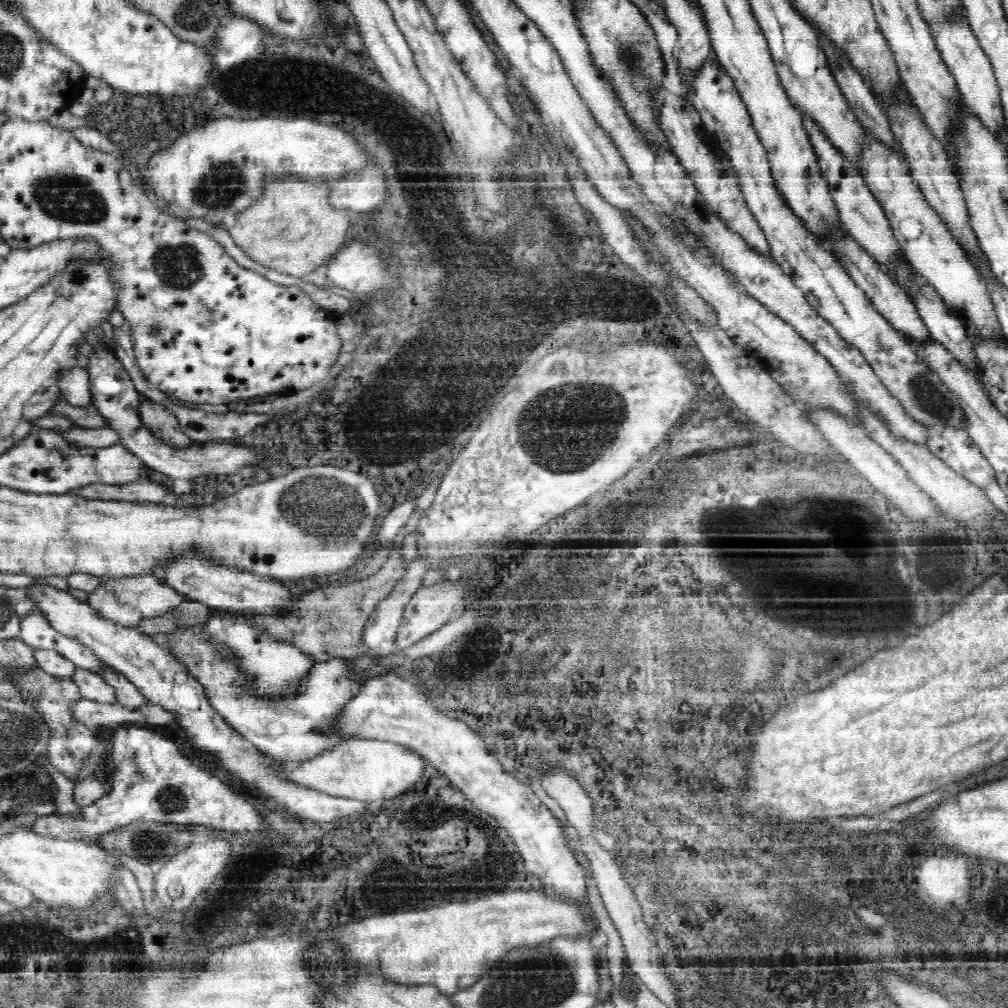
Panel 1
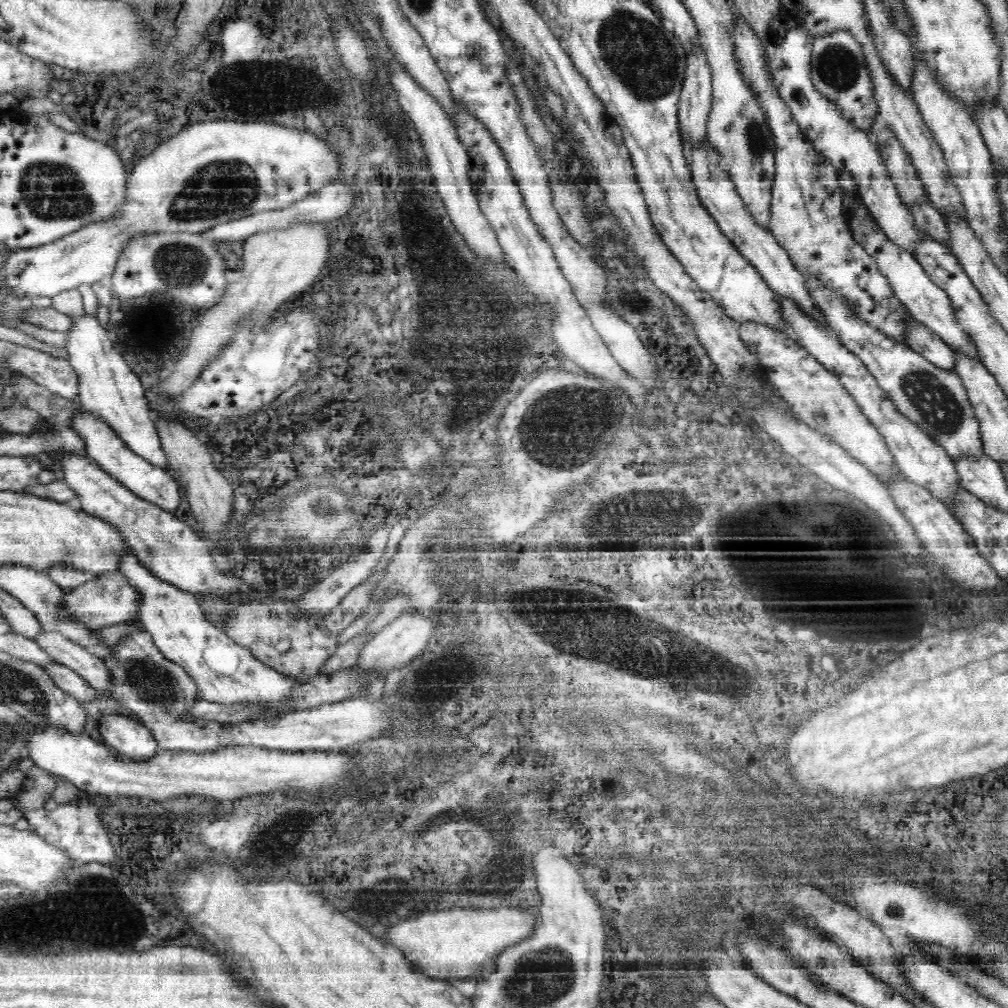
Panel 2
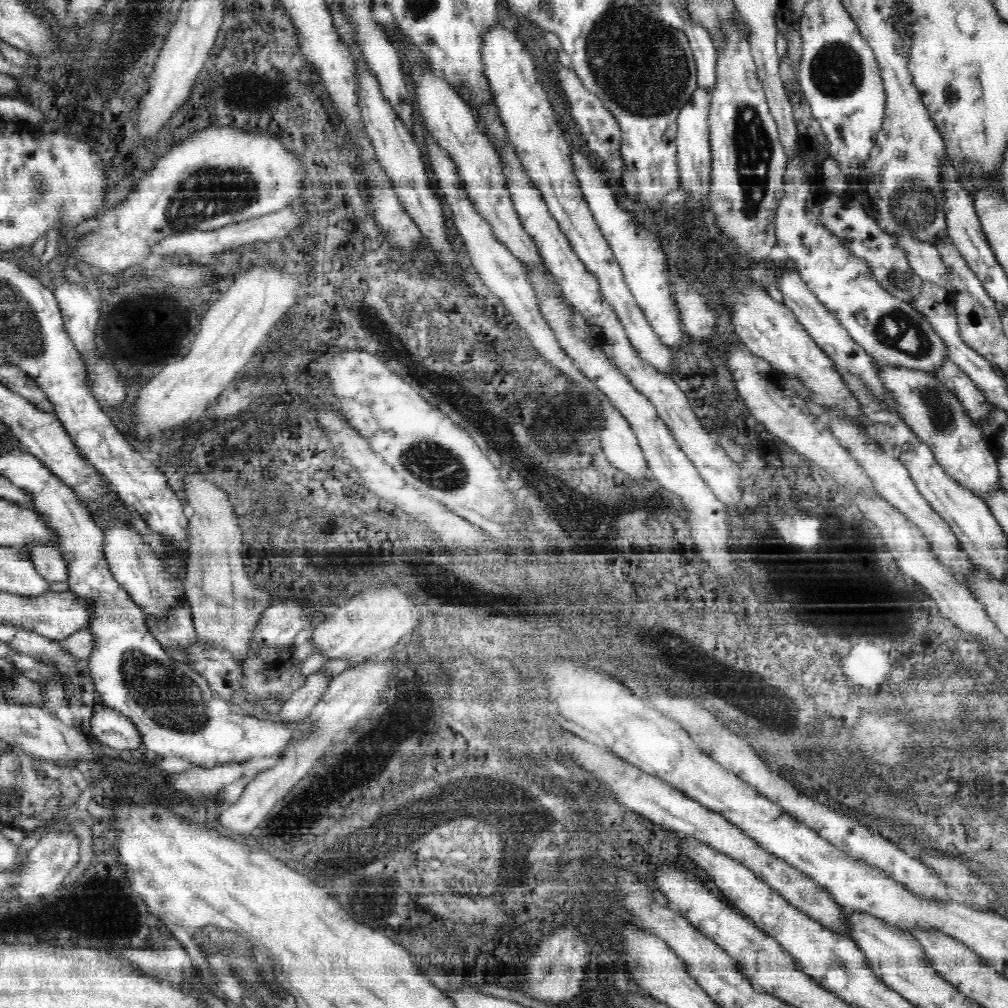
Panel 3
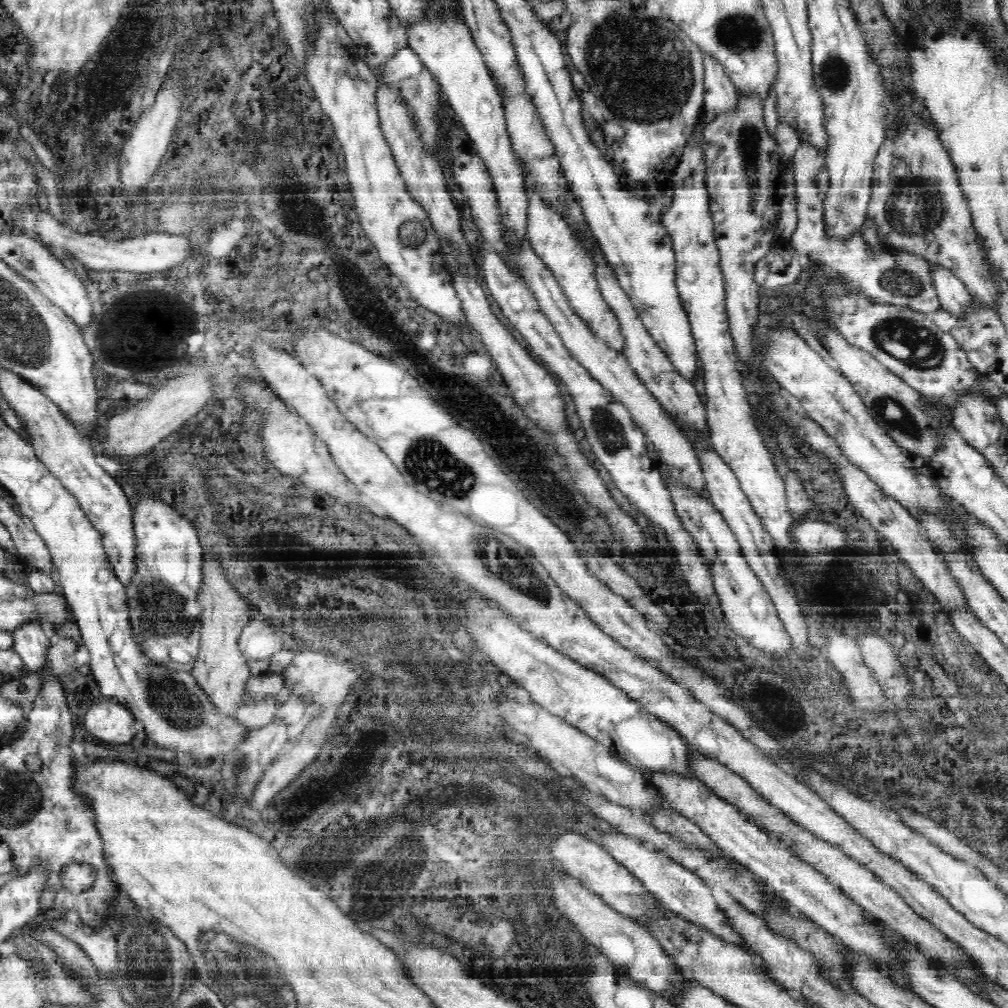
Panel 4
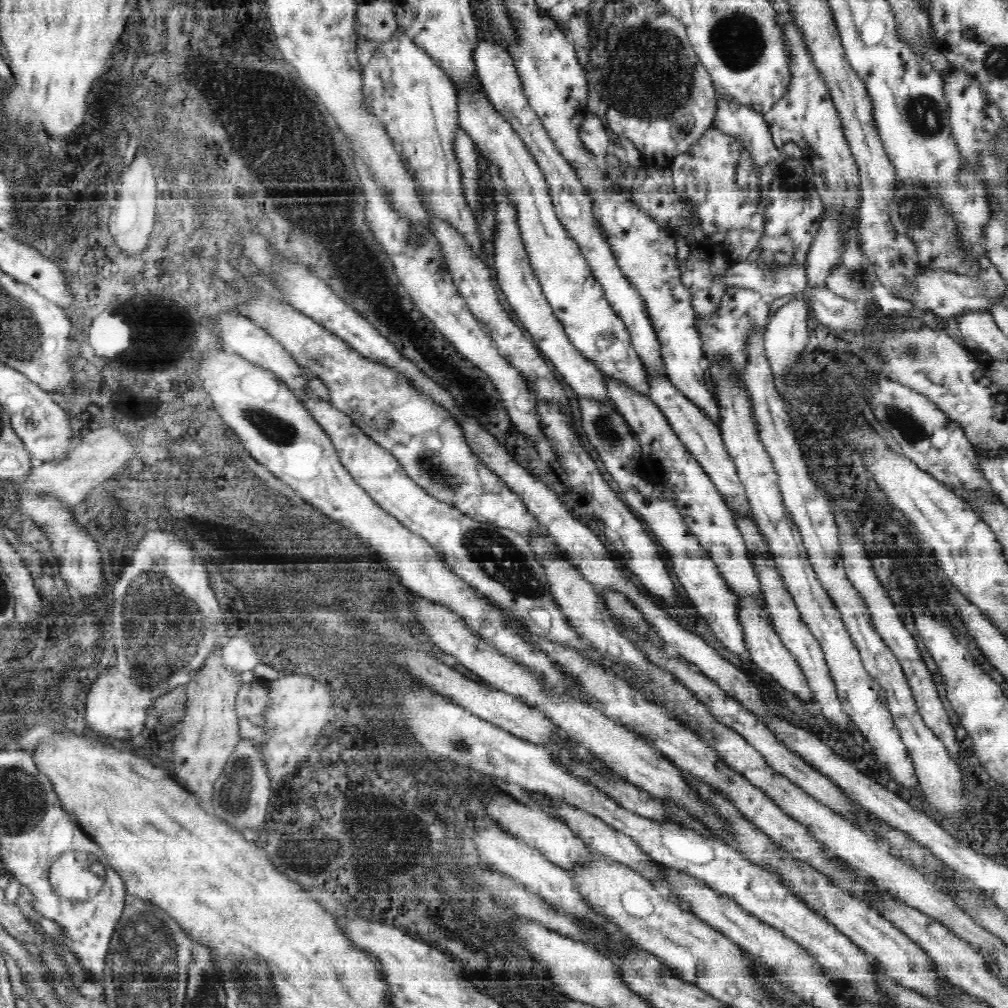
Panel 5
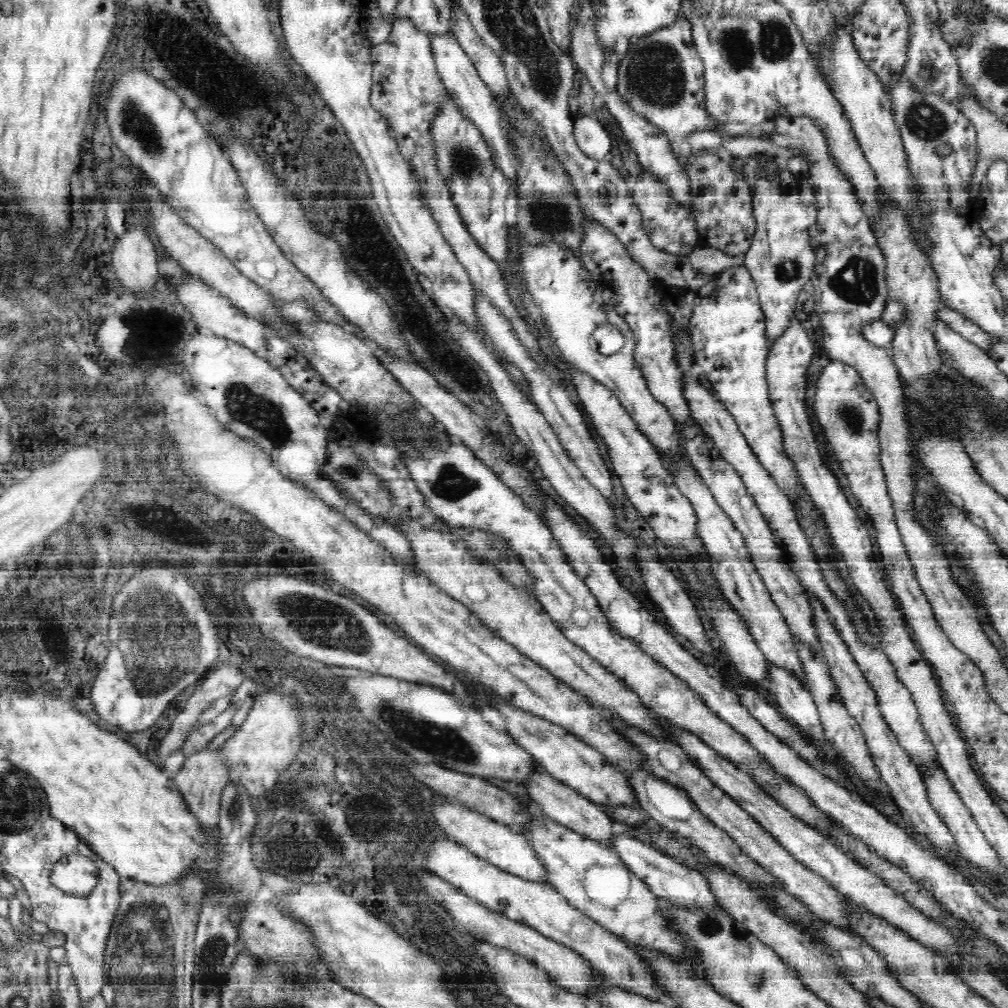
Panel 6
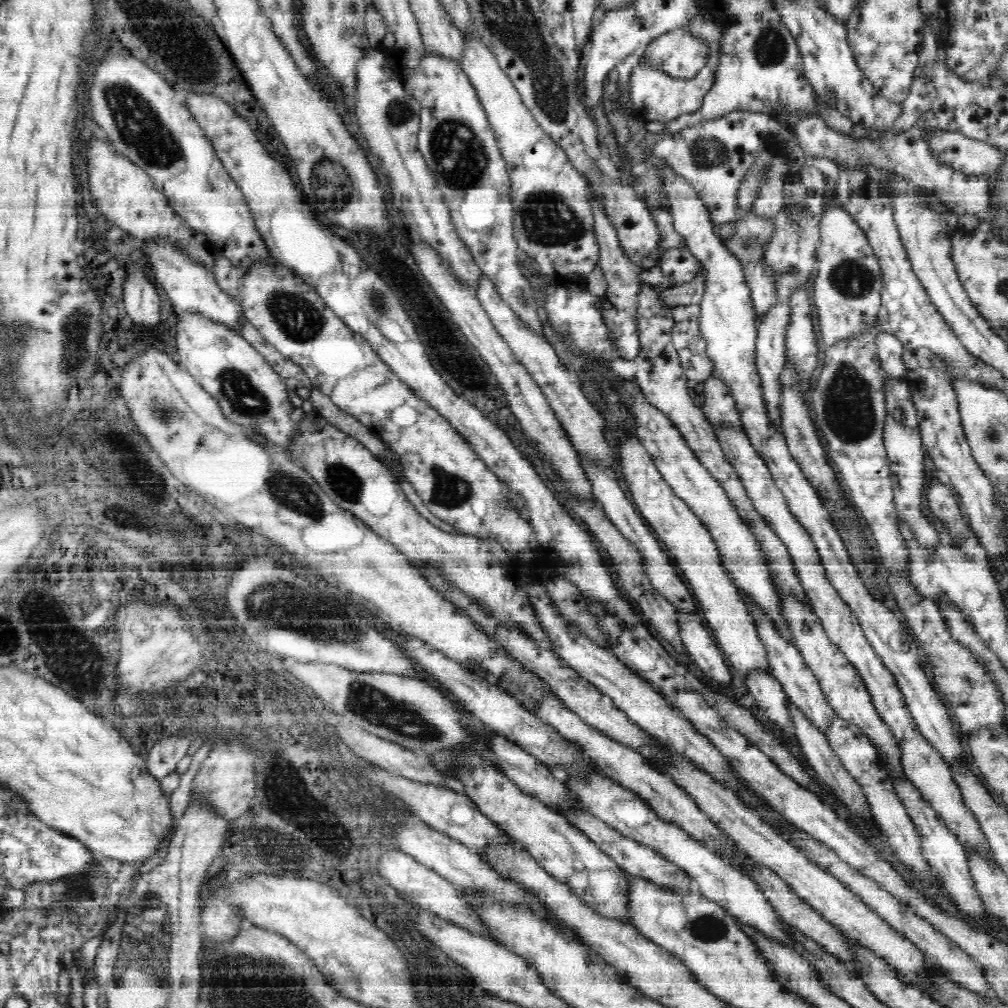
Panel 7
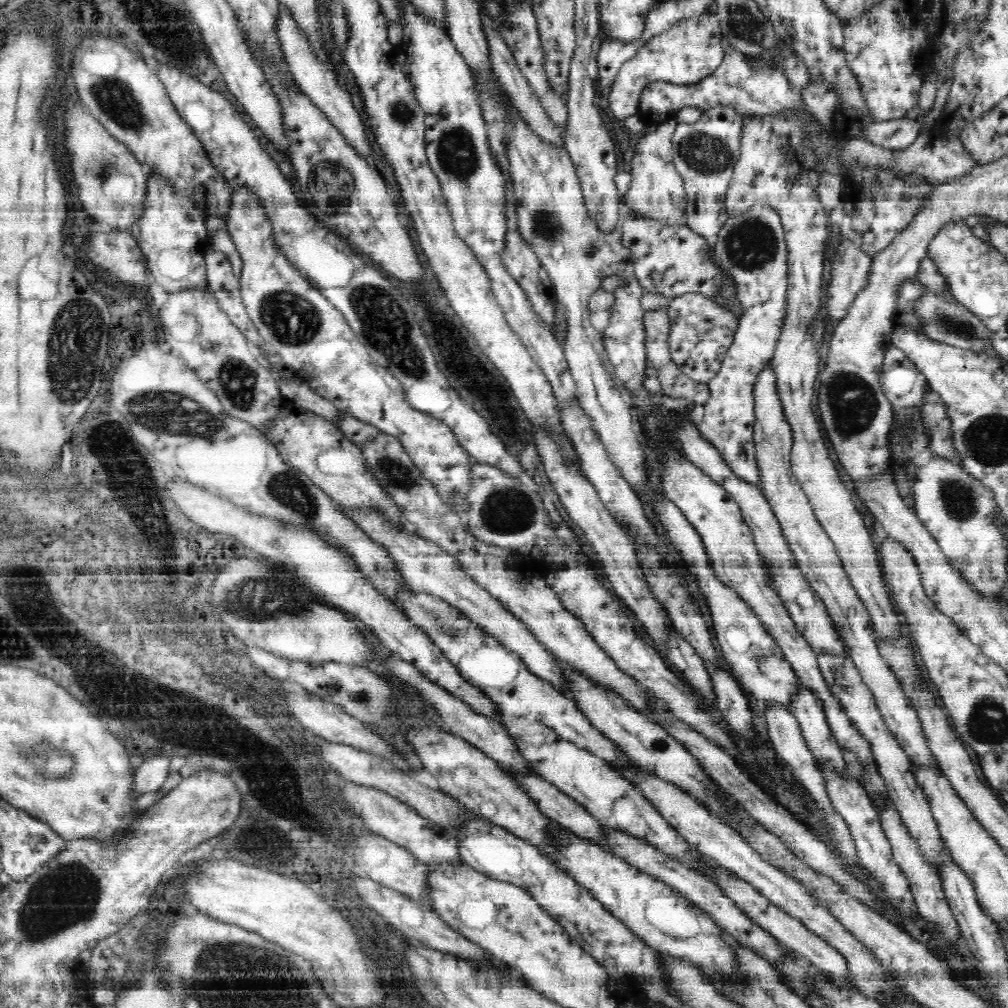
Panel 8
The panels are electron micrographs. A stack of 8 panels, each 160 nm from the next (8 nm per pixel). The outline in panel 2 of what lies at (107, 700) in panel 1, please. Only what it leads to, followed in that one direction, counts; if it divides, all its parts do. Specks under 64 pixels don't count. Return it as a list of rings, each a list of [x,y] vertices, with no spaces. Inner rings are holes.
[[[58,662],[56,664],[48,664],[48,666],[42,666],[42,669],[52,677],[54,684],[59,689],[65,690],[65,692],[68,692],[80,703],[92,701],[99,694],[82,676],[67,666],[58,664]]]

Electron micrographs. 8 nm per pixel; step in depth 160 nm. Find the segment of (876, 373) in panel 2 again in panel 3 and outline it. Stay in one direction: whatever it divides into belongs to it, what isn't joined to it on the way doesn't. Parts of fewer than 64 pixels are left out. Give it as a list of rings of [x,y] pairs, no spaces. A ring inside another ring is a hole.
[[[881,365],[880,377],[898,403],[898,414],[902,422],[932,449],[937,464],[944,469],[948,477],[952,477],[961,488],[972,492],[973,496],[980,497],[980,500],[988,500],[994,490],[1002,488],[997,458],[986,441],[982,440],[982,430],[965,416],[956,395],[938,376]]]

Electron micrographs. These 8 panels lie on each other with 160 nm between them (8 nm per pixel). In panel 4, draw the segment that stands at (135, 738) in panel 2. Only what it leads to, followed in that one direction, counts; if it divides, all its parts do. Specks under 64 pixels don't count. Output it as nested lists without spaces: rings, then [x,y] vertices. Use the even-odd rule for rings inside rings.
[[[101,696],[85,714],[84,724],[89,733],[108,743],[126,744],[134,738],[139,740],[135,715],[119,700]]]

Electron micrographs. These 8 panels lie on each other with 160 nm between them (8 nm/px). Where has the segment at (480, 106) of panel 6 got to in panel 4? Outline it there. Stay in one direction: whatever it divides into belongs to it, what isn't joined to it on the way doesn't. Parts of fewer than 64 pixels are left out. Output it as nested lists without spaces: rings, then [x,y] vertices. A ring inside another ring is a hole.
[[[519,158],[517,162],[521,164],[525,196],[528,196],[529,208],[525,237],[528,239],[529,248],[532,248],[534,254],[541,260],[541,264],[552,272],[552,276],[560,285],[561,292],[564,293],[565,300],[568,301],[569,308],[576,312],[576,316],[580,316],[580,320],[589,328],[589,332],[592,332],[597,340],[604,341],[608,348],[624,355],[626,339],[622,333],[622,327],[609,303],[603,298],[598,279],[595,278],[595,267],[591,258],[574,237],[569,224],[556,214],[556,210],[552,209],[551,205],[544,202],[542,195],[536,193],[536,182],[531,179],[526,161]]]

